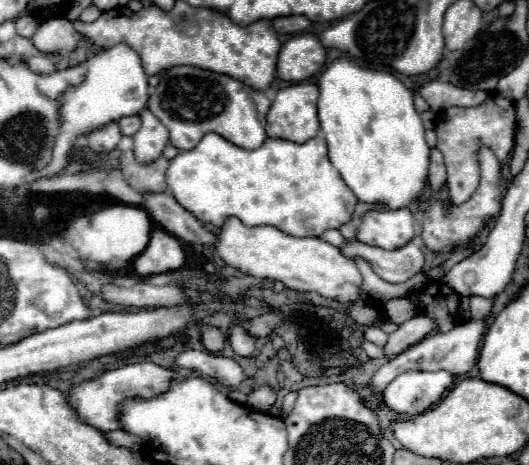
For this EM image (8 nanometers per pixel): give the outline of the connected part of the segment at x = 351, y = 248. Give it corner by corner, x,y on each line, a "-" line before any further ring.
346,240
346,244
340,246
340,252
348,258
364,258
370,268
386,282
406,282
414,274
422,272
424,266
424,254
414,242
394,250
384,250
378,246
362,244
358,240

